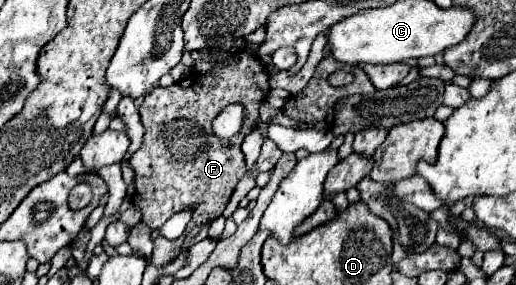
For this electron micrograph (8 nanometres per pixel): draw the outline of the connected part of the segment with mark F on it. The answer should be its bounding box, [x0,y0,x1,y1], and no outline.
[128,49,269,231]

